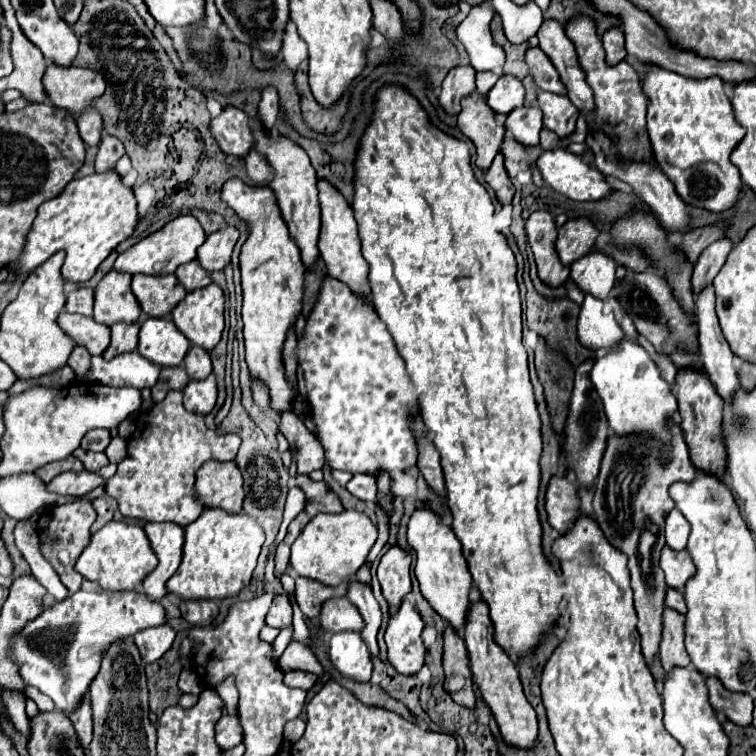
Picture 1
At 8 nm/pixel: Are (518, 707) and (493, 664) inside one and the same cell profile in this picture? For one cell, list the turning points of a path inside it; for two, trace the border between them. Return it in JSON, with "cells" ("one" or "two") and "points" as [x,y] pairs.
{"cells":"one","points":[[519,706],[512,698]]}

